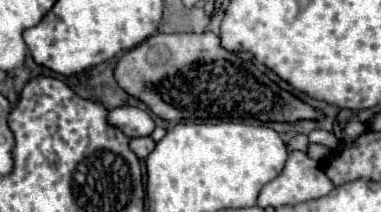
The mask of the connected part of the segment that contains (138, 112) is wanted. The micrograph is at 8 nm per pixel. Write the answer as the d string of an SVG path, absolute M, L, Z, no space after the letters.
M116 107L108 113L108 125L120 129L126 137L144 137L150 135L154 129L154 121L150 115L138 107Z

